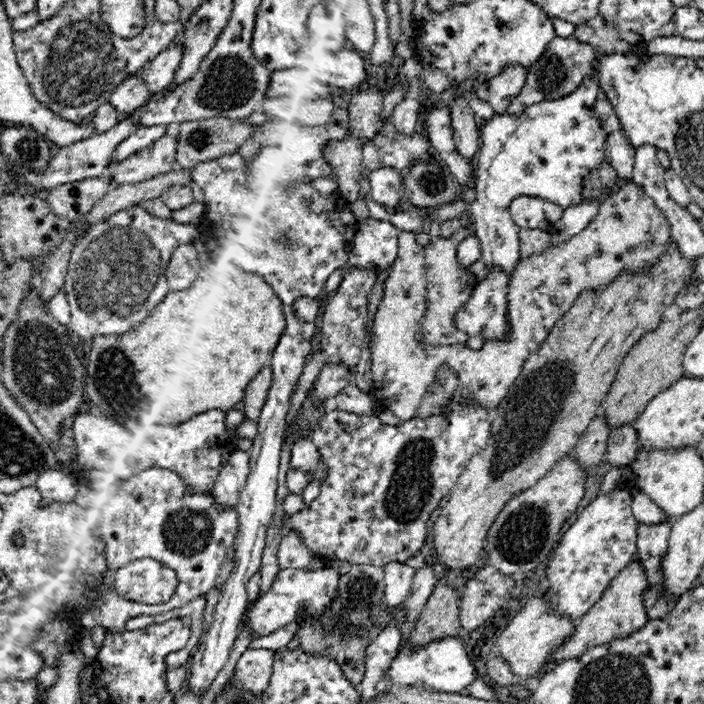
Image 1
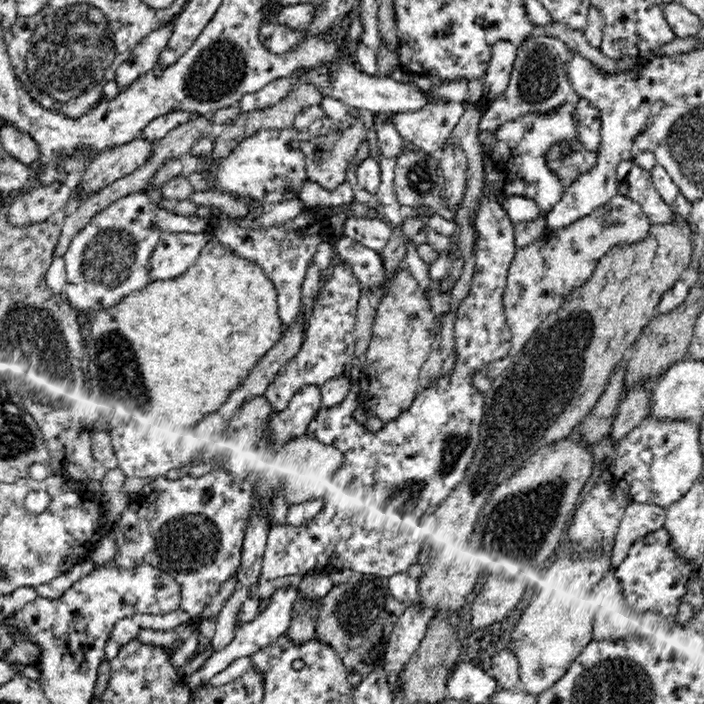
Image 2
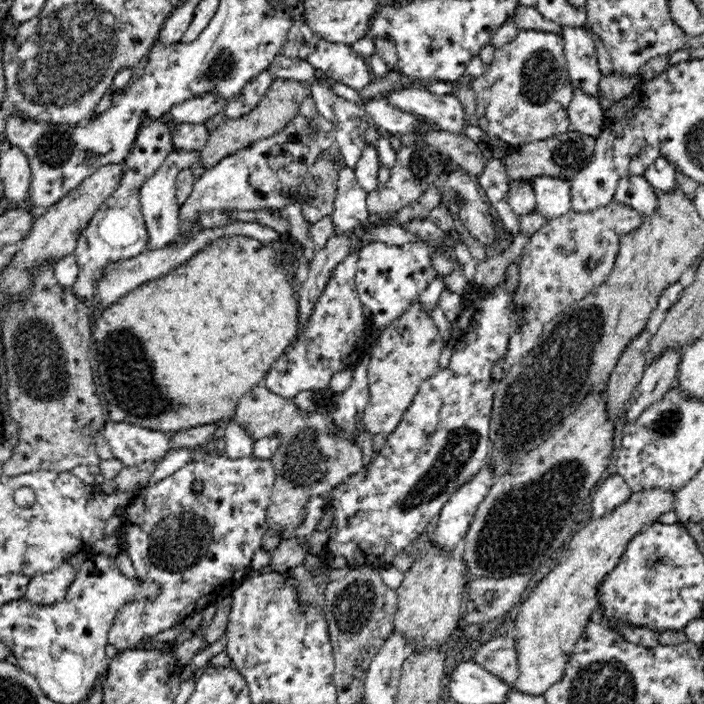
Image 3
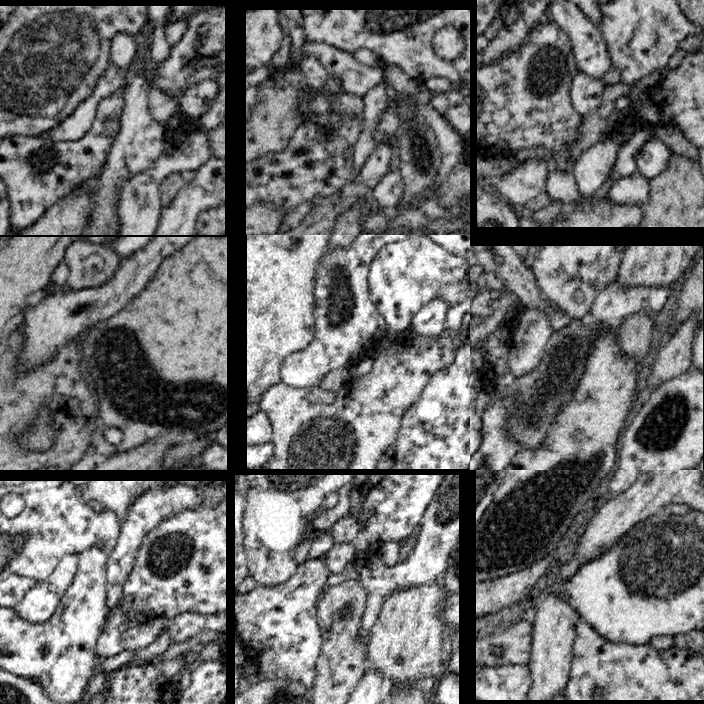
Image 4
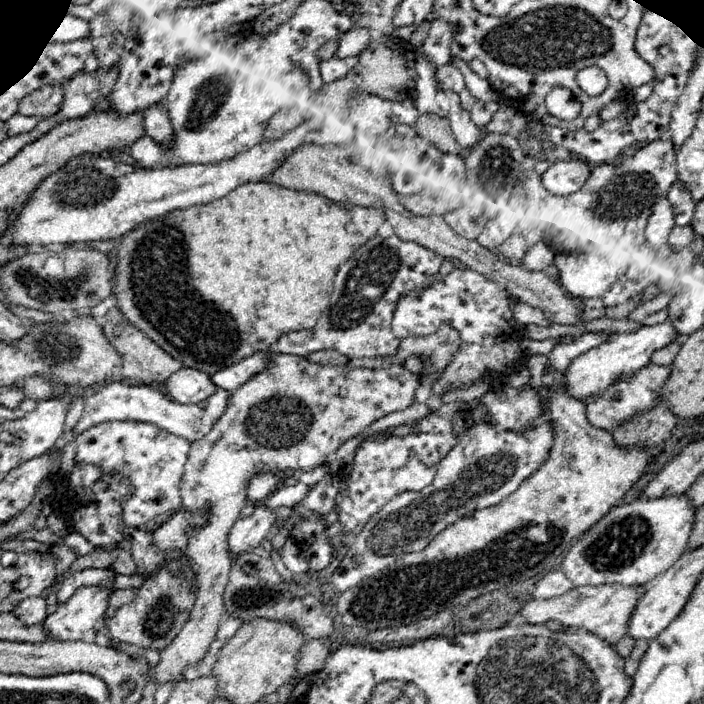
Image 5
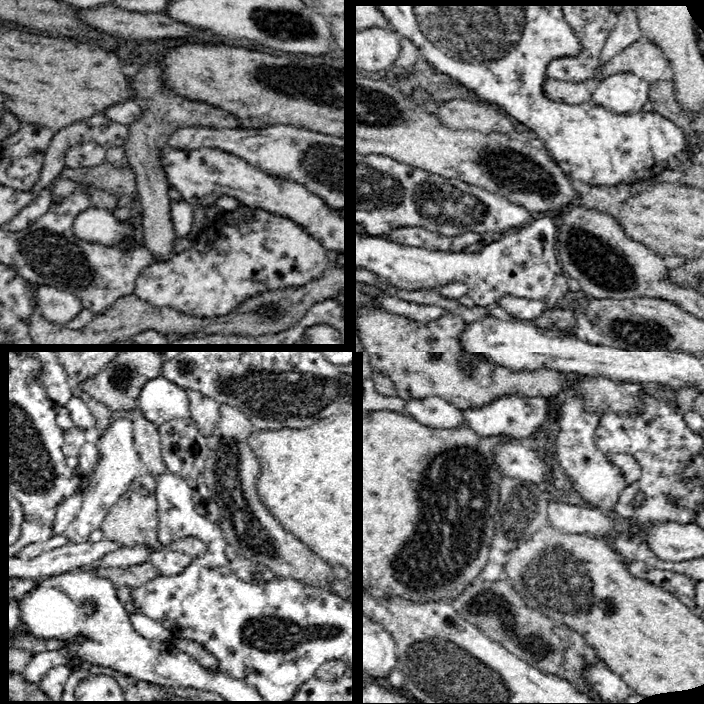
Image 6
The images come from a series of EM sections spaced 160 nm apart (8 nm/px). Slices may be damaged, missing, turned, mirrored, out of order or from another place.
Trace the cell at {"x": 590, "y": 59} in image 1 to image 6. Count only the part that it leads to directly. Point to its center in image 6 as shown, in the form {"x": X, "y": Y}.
{"x": 47, "y": 251}

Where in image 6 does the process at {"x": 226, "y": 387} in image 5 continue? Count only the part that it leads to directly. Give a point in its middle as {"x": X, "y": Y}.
{"x": 432, "y": 410}

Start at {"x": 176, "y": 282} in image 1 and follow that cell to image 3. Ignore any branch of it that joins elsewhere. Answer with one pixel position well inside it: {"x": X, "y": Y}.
{"x": 119, "y": 279}

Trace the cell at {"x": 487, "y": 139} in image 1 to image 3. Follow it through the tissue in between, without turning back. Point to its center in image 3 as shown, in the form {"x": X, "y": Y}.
{"x": 554, "y": 196}

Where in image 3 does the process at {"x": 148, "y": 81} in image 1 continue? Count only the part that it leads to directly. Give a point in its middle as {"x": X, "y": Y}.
{"x": 207, "y": 9}

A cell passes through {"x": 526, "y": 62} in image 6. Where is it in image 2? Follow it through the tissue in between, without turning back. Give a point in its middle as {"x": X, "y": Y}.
{"x": 653, "y": 578}

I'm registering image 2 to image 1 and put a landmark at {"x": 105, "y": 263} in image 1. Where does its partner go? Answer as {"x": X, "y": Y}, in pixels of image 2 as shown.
{"x": 102, "y": 254}

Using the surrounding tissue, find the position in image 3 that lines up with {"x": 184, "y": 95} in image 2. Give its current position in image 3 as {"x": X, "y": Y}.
{"x": 190, "y": 98}

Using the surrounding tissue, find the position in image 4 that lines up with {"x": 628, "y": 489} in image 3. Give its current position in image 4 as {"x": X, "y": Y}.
{"x": 634, "y": 485}

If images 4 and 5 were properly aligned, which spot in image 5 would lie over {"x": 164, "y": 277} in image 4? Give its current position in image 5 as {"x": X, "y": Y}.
{"x": 233, "y": 206}

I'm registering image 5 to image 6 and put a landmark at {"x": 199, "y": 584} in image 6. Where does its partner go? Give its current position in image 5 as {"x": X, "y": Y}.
{"x": 290, "y": 70}

